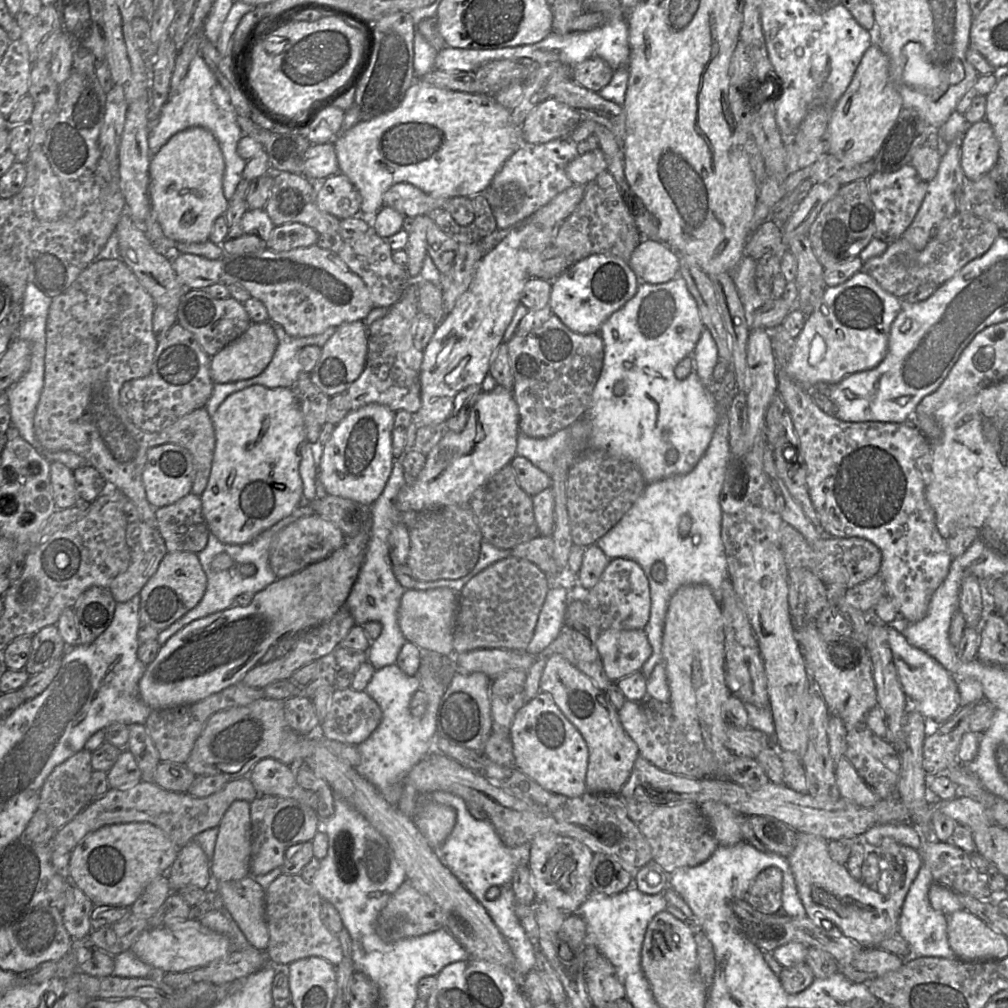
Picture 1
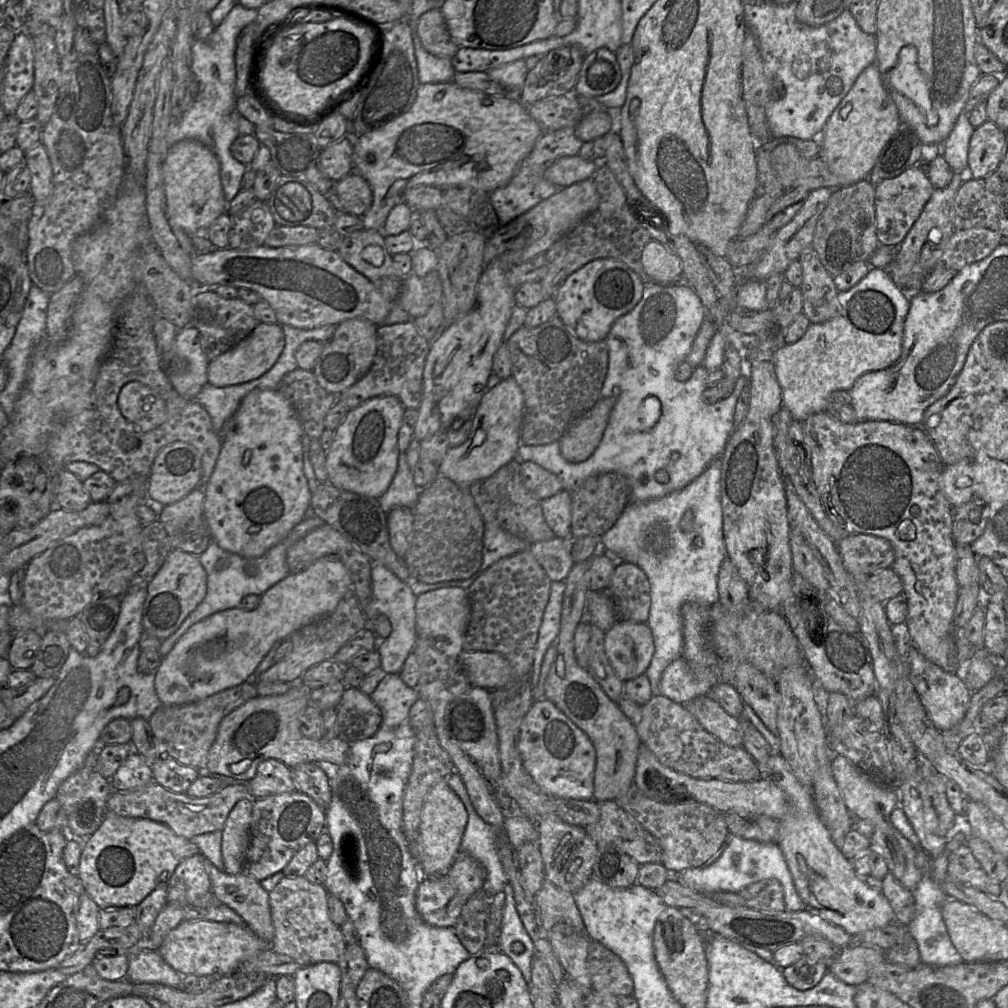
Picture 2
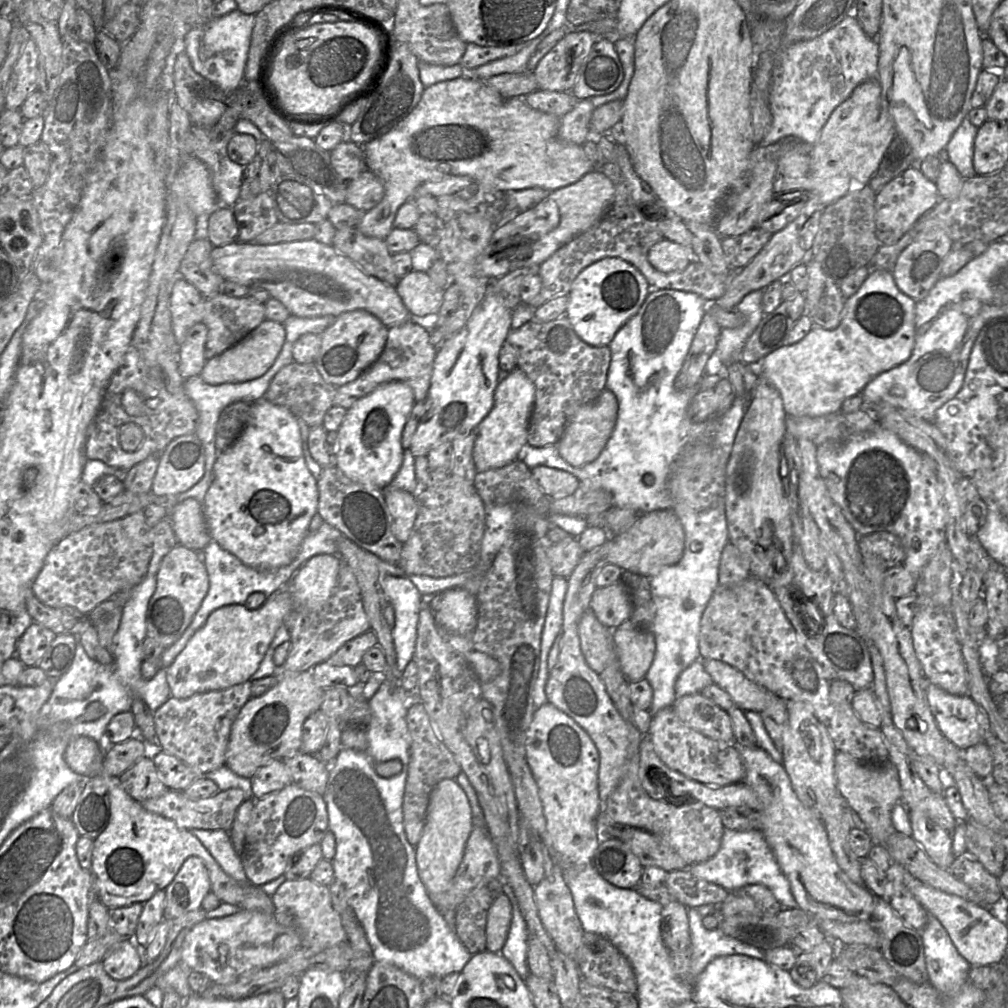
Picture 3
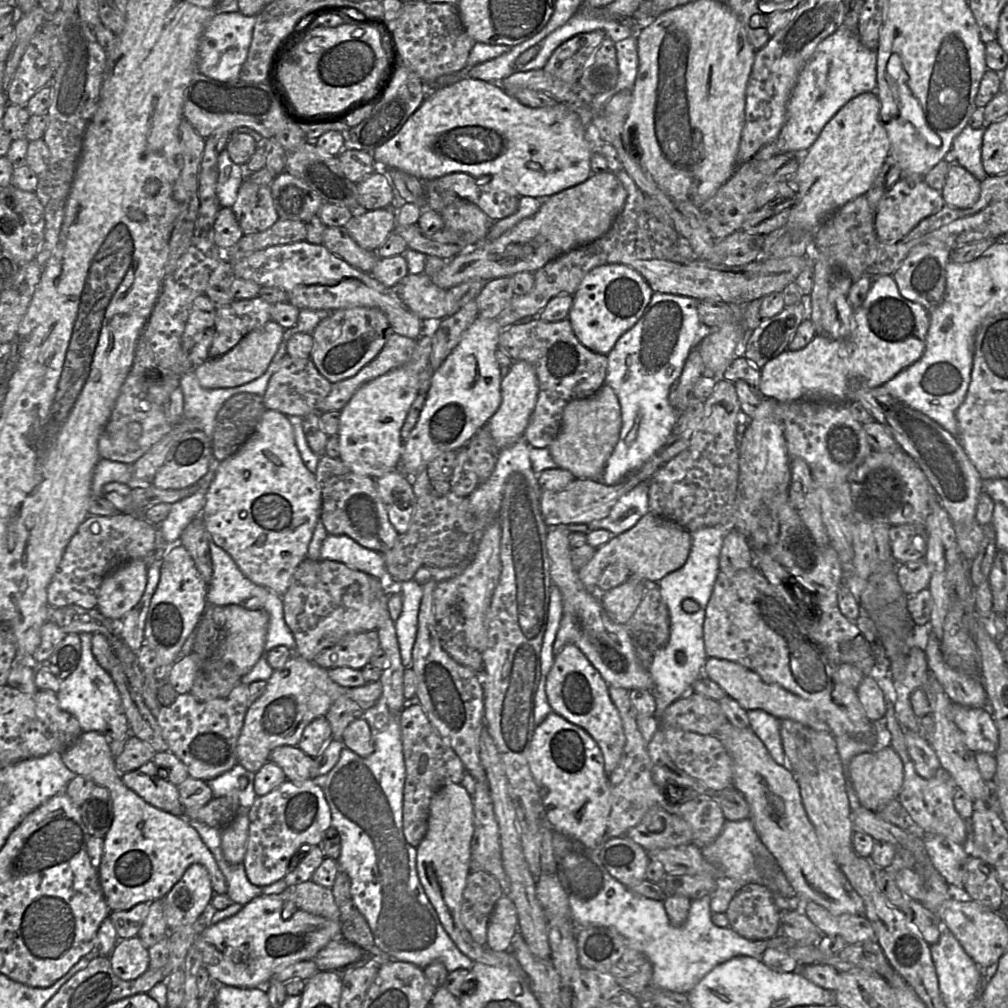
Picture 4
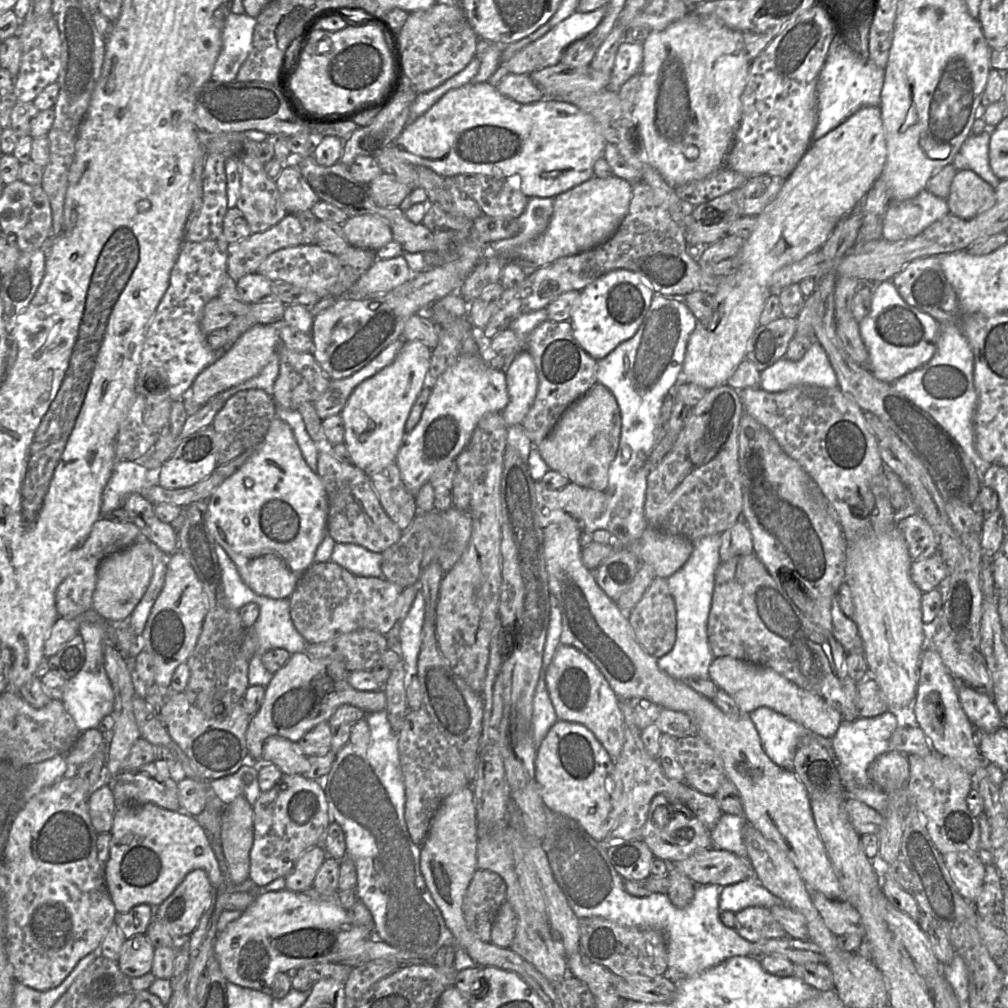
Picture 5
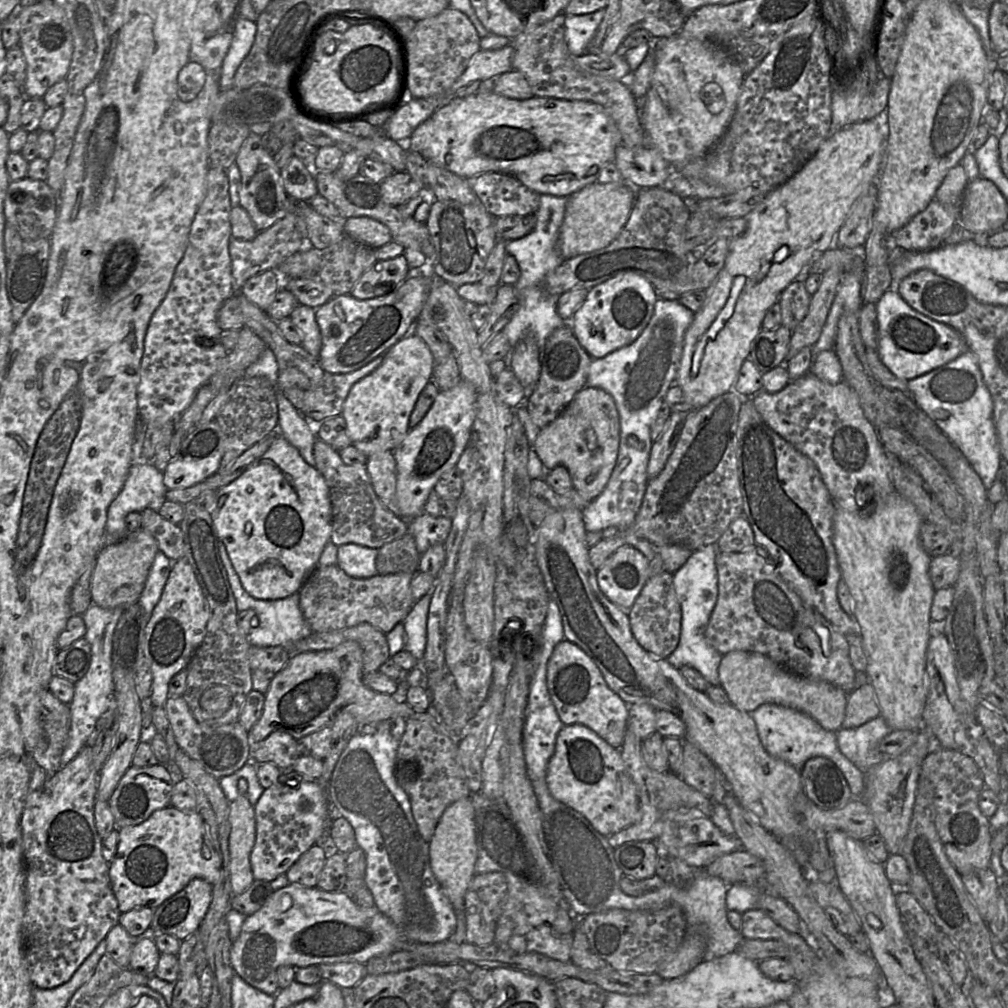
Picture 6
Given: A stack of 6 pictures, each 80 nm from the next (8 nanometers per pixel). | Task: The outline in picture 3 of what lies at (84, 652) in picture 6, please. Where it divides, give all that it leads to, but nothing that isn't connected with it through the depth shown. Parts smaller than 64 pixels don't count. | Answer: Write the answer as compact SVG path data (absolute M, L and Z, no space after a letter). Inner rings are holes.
M57 635L37 666L45 672L49 679L59 679L71 667L76 645L77 636Z

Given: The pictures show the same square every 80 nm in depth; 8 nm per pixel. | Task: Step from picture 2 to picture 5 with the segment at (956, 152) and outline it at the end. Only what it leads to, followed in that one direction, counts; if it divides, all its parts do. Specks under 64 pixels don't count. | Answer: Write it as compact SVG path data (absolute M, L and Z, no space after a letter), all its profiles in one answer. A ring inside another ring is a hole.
M986 124L984 132L979 135L969 135L962 144L959 153L967 162L969 169L996 188L1000 179L993 173L989 165L989 142L991 126Z

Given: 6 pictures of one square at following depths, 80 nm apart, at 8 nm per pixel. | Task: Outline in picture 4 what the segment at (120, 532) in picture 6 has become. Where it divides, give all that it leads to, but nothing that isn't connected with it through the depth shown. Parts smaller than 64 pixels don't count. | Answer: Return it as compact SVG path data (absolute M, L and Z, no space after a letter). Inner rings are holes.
M101 458L96 464L94 469L92 478L92 493L95 495L103 496L103 486L113 481L126 483L130 486L130 488L139 485L150 485L150 484L135 484L132 473L132 465Z

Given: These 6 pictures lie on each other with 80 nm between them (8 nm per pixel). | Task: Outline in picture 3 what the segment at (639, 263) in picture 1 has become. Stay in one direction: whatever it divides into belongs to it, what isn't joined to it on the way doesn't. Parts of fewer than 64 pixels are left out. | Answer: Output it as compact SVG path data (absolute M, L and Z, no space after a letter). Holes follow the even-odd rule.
M663 239L649 249L648 260L656 270L670 273L684 270L695 259L691 247Z

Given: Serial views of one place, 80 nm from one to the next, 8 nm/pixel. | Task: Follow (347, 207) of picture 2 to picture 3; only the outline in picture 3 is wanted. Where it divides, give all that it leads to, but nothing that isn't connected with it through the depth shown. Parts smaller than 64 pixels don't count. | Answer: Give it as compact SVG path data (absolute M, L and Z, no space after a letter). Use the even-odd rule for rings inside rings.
M367 169L348 181L344 203L363 213L375 207L383 199L383 196L383 181Z

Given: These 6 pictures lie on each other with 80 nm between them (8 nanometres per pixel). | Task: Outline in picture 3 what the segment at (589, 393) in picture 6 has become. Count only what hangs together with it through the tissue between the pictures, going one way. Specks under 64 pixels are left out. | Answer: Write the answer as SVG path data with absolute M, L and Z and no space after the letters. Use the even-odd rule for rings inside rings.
M609 390L587 404L571 404L566 408L566 426L556 446L559 455L570 465L580 467L598 458L607 444L616 424L618 401Z

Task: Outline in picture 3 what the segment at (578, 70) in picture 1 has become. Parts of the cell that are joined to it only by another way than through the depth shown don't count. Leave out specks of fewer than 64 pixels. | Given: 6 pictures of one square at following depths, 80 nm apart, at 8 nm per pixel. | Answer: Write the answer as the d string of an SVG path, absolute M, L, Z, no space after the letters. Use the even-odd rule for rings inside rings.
M599 38L584 60L570 93L578 100L606 95L620 86L623 77L623 66L614 43Z

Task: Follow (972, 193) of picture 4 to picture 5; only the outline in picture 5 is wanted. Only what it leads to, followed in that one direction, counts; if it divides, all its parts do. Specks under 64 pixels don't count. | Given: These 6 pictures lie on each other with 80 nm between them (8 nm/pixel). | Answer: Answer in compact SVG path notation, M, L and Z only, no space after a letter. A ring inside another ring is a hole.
M970 169L958 170L946 199L951 214L971 219L995 204L995 189Z

